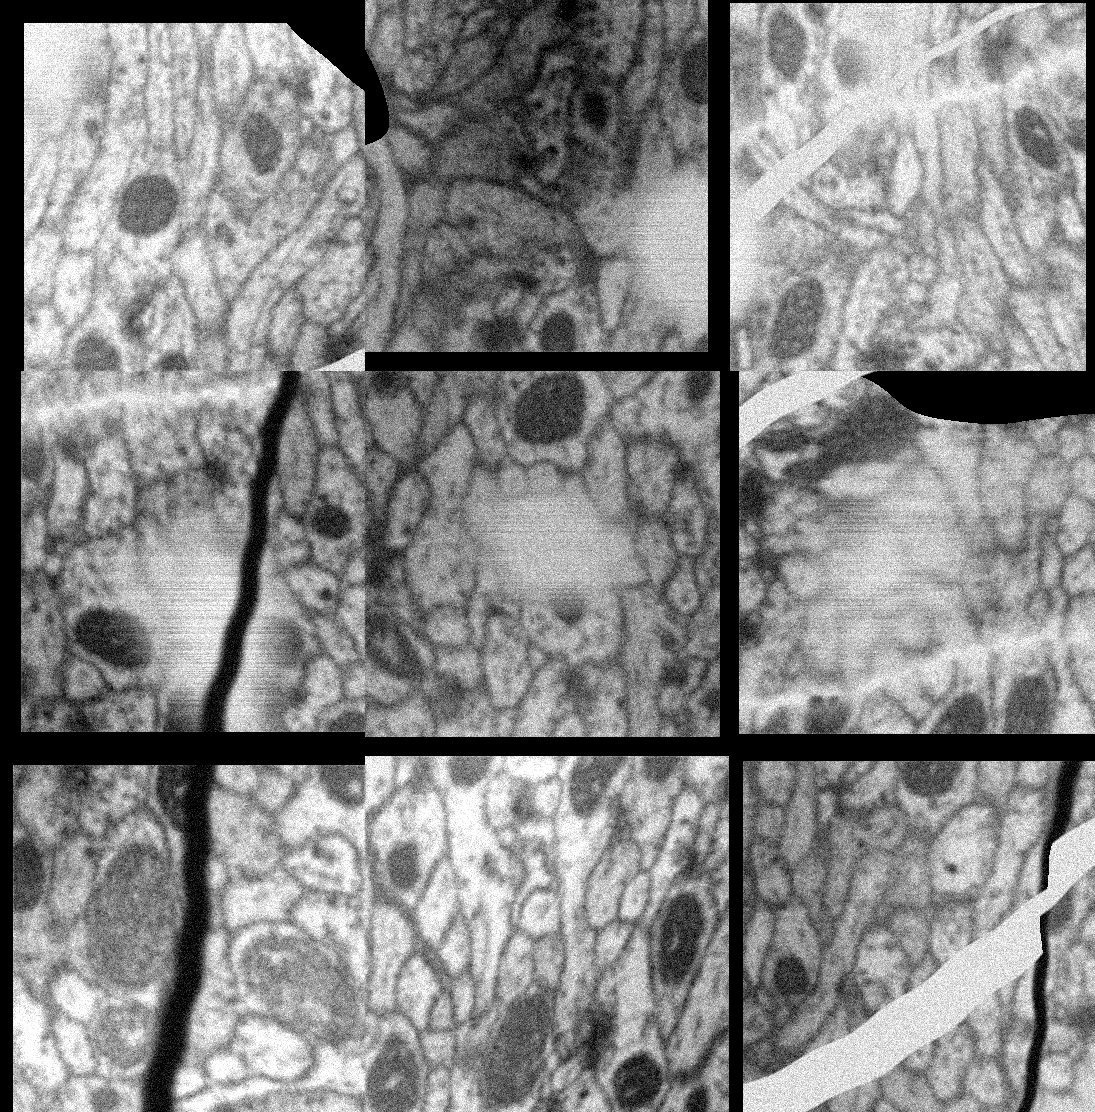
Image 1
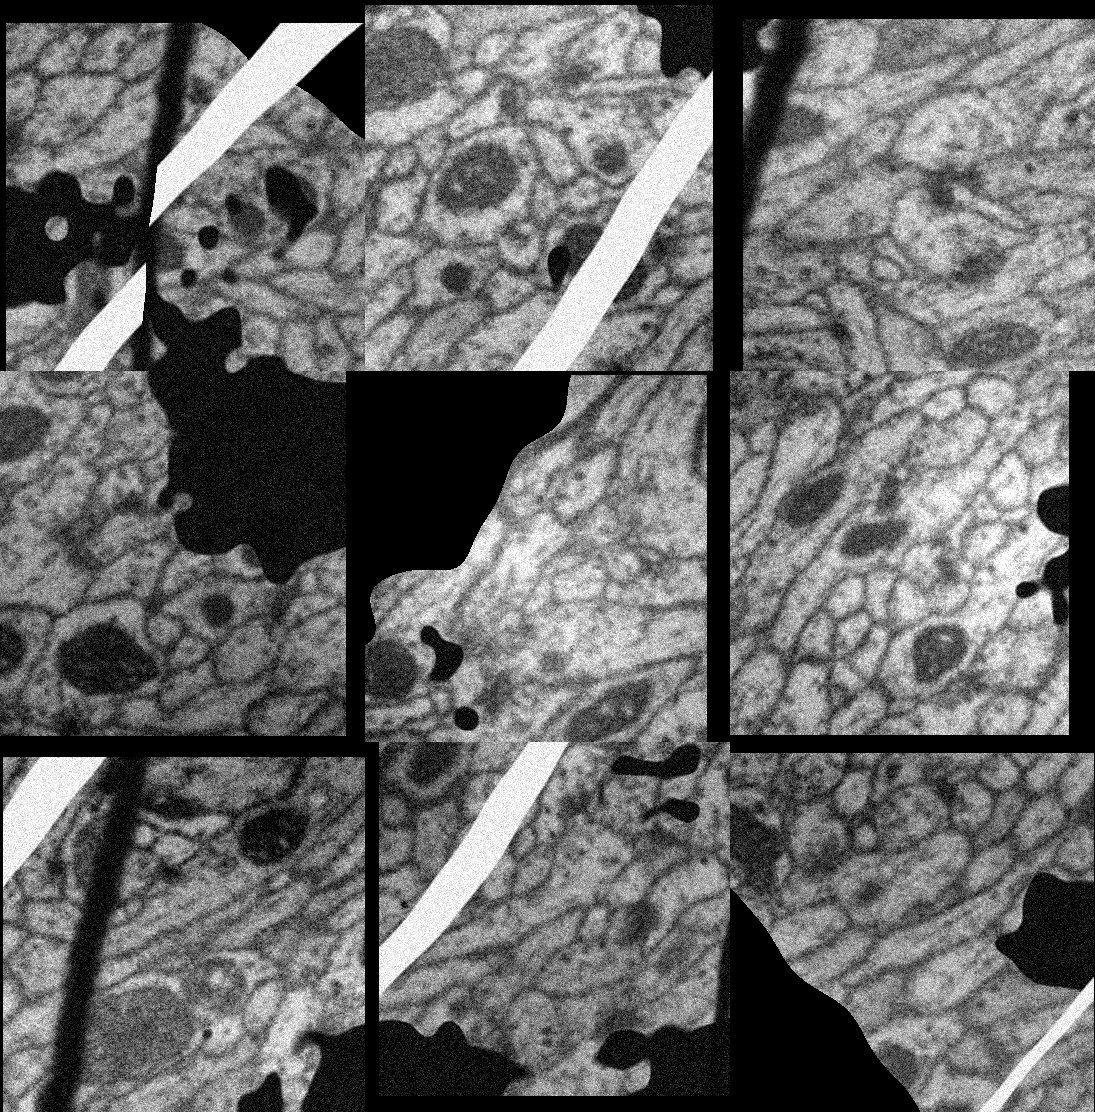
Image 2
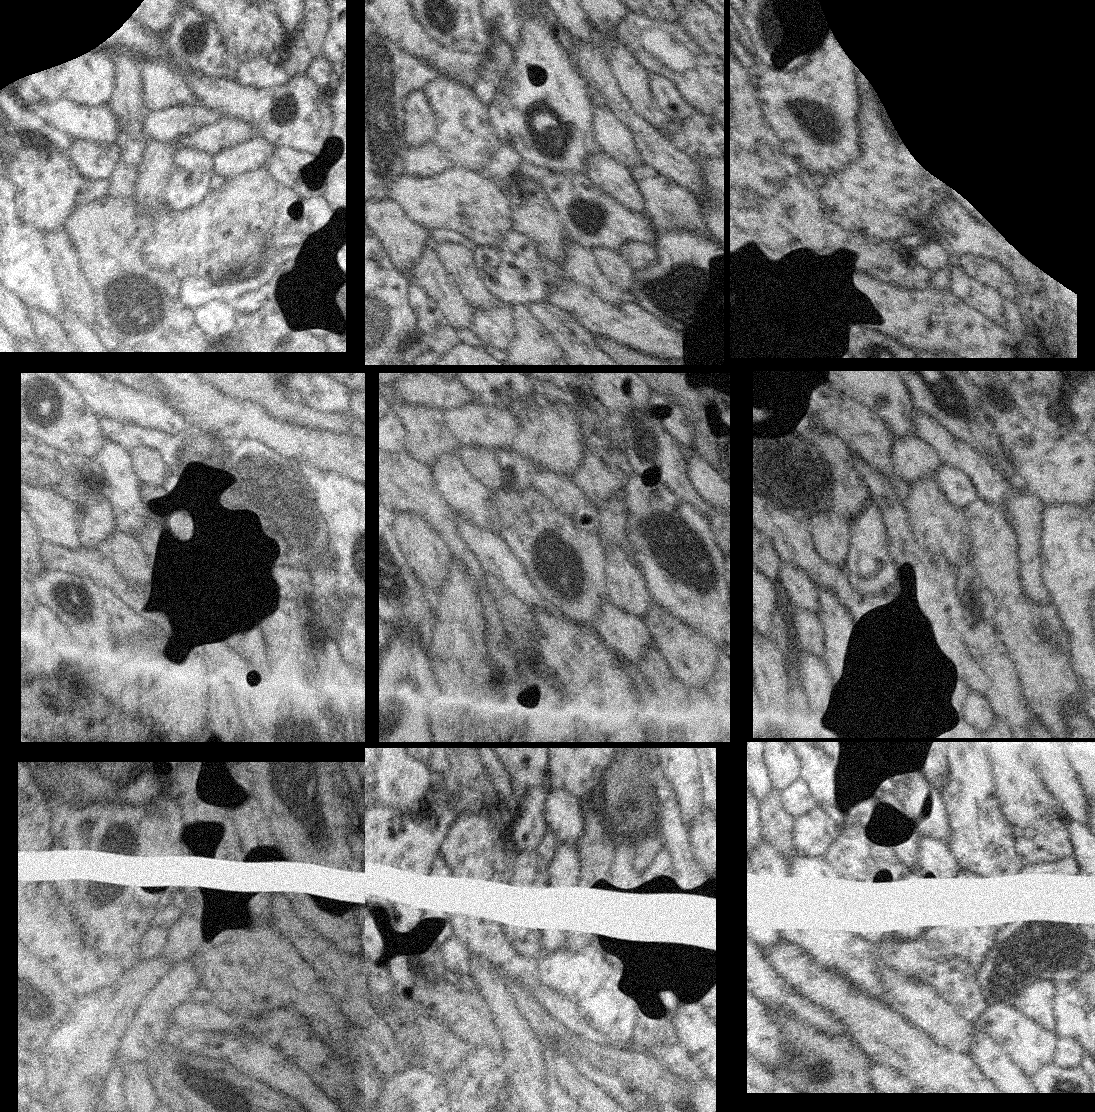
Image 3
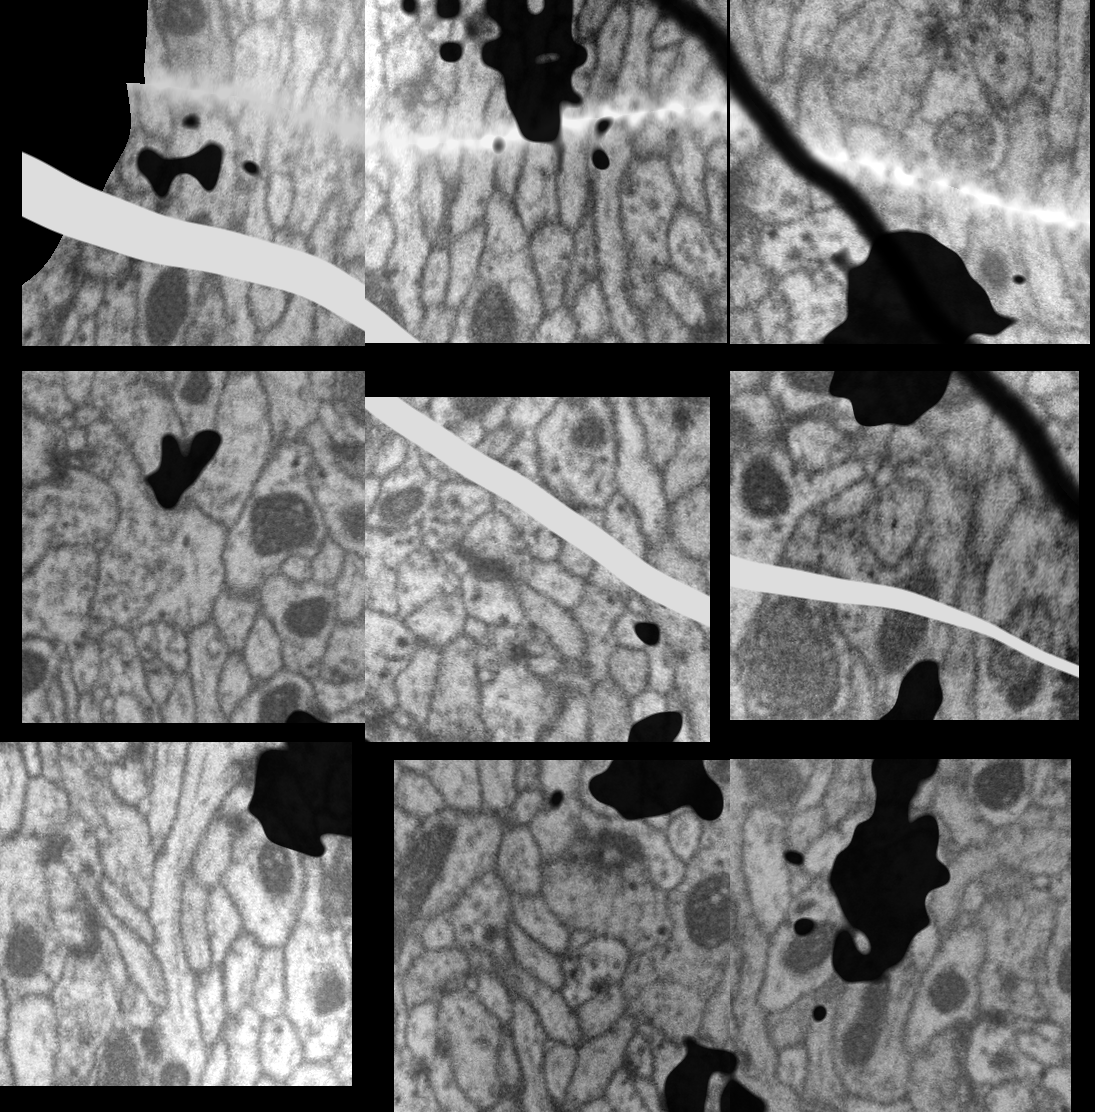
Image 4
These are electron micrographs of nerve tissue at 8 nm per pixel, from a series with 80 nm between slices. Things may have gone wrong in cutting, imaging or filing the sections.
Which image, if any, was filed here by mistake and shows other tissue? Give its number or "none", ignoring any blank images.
none

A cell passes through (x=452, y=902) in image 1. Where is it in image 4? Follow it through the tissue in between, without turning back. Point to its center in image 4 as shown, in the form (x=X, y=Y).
(x=498, y=111)

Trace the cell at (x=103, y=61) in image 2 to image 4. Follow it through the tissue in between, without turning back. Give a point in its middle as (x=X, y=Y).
(x=239, y=965)

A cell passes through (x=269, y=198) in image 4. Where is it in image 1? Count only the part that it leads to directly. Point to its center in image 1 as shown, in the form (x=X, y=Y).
(x=635, y=896)

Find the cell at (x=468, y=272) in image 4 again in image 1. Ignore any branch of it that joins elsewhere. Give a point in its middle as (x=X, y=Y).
(x=418, y=990)

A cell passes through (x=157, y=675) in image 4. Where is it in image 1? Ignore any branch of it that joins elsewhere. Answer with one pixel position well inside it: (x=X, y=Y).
(x=682, y=593)

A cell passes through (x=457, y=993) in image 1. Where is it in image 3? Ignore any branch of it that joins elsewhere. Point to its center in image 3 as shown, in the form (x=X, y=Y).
(x=799, y=586)

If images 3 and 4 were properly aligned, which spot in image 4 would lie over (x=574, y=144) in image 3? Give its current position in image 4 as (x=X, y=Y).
(x=271, y=682)

